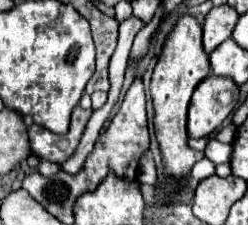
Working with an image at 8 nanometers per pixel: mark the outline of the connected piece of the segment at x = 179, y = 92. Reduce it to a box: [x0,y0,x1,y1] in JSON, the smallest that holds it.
[150,16,210,208]

